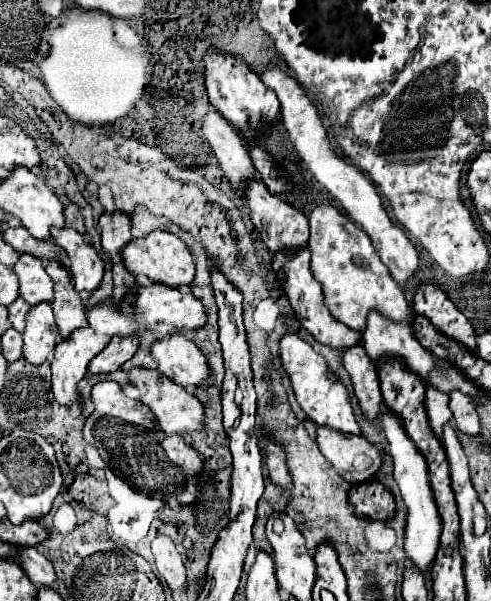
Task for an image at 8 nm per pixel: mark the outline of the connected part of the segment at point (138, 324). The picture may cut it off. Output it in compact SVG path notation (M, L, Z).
M164 284L138 286L138 294L124 296L118 308L112 306L112 302L104 302L96 308L90 308L86 316L88 316L88 326L74 330L68 340L58 344L54 350L54 360L50 364L52 392L54 398L64 406L82 404L78 382L84 378L90 360L96 354L100 354L114 336L134 336L134 334L142 334L144 330L152 330L156 332L158 338L168 338L174 332L192 334L194 330L206 324L204 306L200 304L200 300L196 300L196 296L188 288L168 288Z

